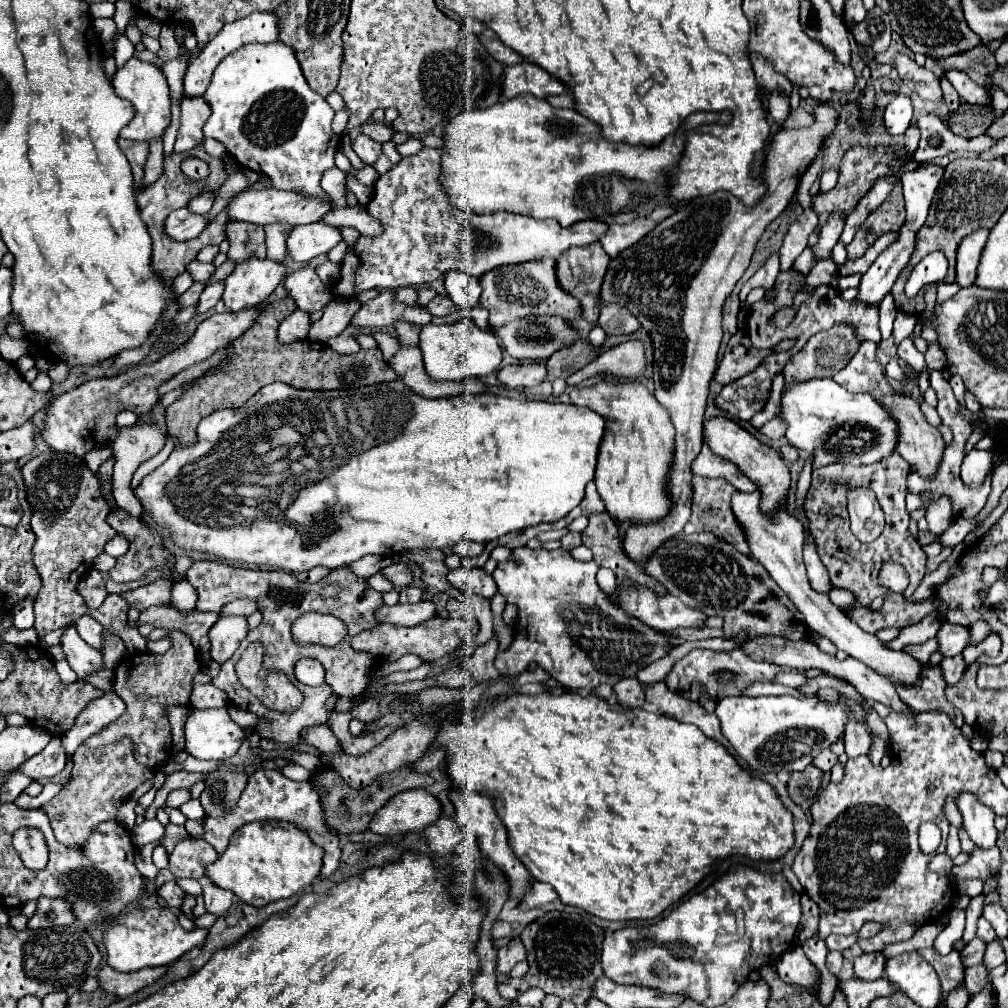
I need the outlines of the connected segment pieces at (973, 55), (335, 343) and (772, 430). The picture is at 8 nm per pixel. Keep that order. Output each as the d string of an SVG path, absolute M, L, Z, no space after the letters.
M987 46L973 48L969 52L951 55L949 58L937 58L937 62L944 71L950 68L959 69L967 72L973 80L981 80L983 84L987 84L987 74L997 68L995 56L989 52Z
M335 336L331 340L327 340L327 344L335 350L335 352L341 352L341 354L353 354L353 352L359 352L359 344L355 338L347 338L347 336Z
M773 418L773 420L769 420L769 422L765 422L761 428L759 428L765 436L769 436L769 438L777 438L777 440L781 440L783 436L785 436L785 422L781 420L781 418Z

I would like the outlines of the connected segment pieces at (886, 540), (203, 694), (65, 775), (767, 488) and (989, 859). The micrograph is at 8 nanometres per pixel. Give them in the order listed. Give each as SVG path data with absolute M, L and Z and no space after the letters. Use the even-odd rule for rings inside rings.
M895 452L891 458L881 460L871 466L849 466L849 464L829 464L813 470L813 482L809 488L809 494L805 498L805 512L811 520L811 534L815 538L817 552L821 556L821 562L829 570L831 584L835 588L853 590L861 606L869 608L869 604L875 598L885 599L891 592L879 584L879 570L887 560L899 562L909 572L909 586L905 588L903 596L911 598L915 588L919 586L921 578L925 576L925 562L927 556L921 550L921 544L911 538L907 526L909 526L909 514L905 510L905 494L907 494L907 474L909 464ZM849 486L865 486L875 490L883 512L885 512L885 530L883 534L873 540L871 544L859 542L851 530L849 530L849 516L847 516L847 488Z
M195 684L191 694L191 704L195 708L227 708L227 692L213 684Z
M71 755L67 757L67 764L62 772L53 776L53 778L43 778L43 780L37 780L37 781L43 786L48 783L65 785L71 779L72 768L73 768L73 756Z
M725 416L707 418L703 424L703 438L705 438L705 444L711 448L711 452L735 462L745 476L749 476L755 484L759 484L759 490L763 494L761 508L765 512L773 510L779 502L783 502L787 498L787 488L789 488L791 480L789 480L789 468L787 468L785 460L781 458L781 454L775 448L759 442L737 420L725 418Z
M975 848L971 854L971 860L963 866L955 866L951 870L951 878L953 882L959 880L967 880L967 878L979 878L979 880L987 880L991 874L997 874L1001 866L1001 856L999 856L999 848Z

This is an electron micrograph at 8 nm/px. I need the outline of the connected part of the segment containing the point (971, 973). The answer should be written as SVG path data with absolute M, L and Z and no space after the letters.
M977 964L971 968L965 968L965 986L971 994L981 992L985 986L989 986L989 972L985 964Z

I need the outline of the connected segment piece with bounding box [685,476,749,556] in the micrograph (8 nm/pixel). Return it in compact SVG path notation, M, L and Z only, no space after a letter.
M695 476L693 478L693 514L689 524L685 526L687 534L697 534L697 532L711 532L713 536L719 536L721 540L729 542L731 546L735 546L741 554L749 556L749 542L745 538L745 530L739 524L739 520L735 518L733 510L731 510L731 496L737 492L737 488L733 484L729 484L723 478L701 478Z

